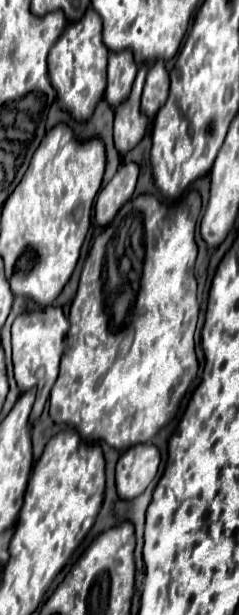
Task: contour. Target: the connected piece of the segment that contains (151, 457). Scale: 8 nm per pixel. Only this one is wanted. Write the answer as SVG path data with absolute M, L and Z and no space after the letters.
M137 444L125 450L117 462L117 494L121 500L133 500L145 492L145 488L155 478L161 464L161 454L153 444Z

